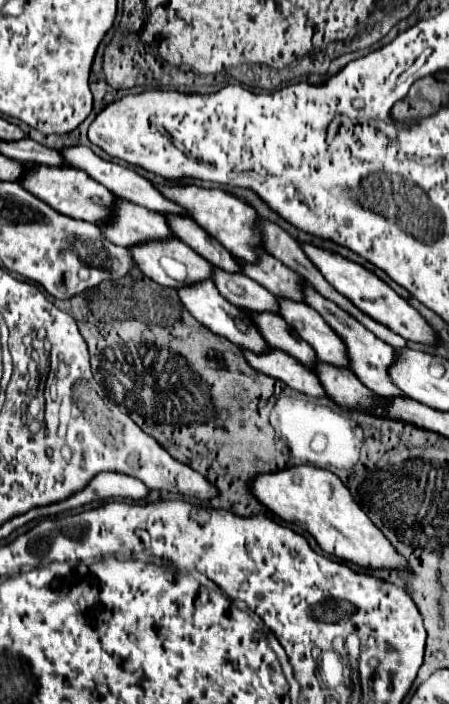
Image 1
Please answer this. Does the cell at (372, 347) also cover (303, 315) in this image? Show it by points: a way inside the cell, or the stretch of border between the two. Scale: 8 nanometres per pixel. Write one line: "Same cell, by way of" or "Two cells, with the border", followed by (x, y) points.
Two cells, with the border (306, 302), (309, 304), (309, 307), (315, 309), (323, 317), (325, 323), (335, 331), (341, 338), (341, 341), (344, 341), (349, 367)

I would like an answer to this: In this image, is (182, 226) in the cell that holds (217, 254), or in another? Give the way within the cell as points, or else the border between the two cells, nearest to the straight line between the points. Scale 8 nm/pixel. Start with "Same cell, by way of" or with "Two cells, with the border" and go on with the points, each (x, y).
Same cell, by way of (201, 243)

